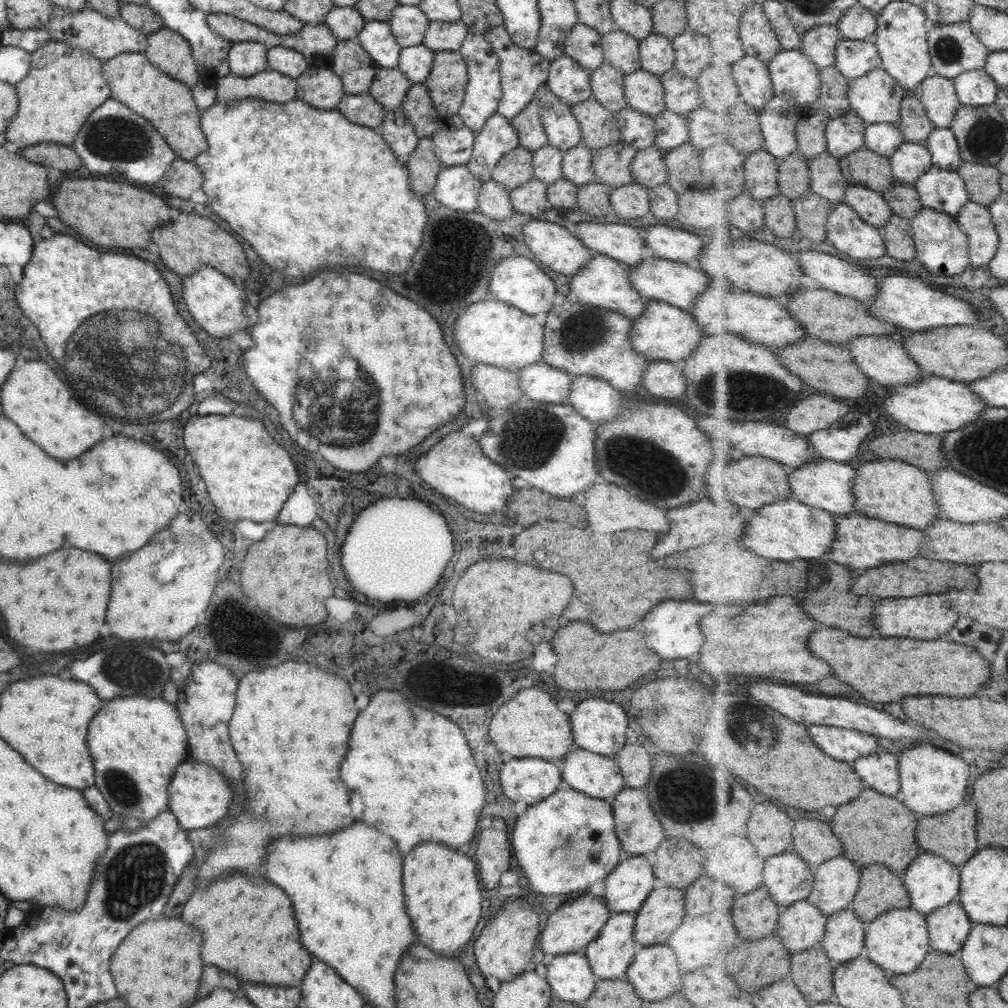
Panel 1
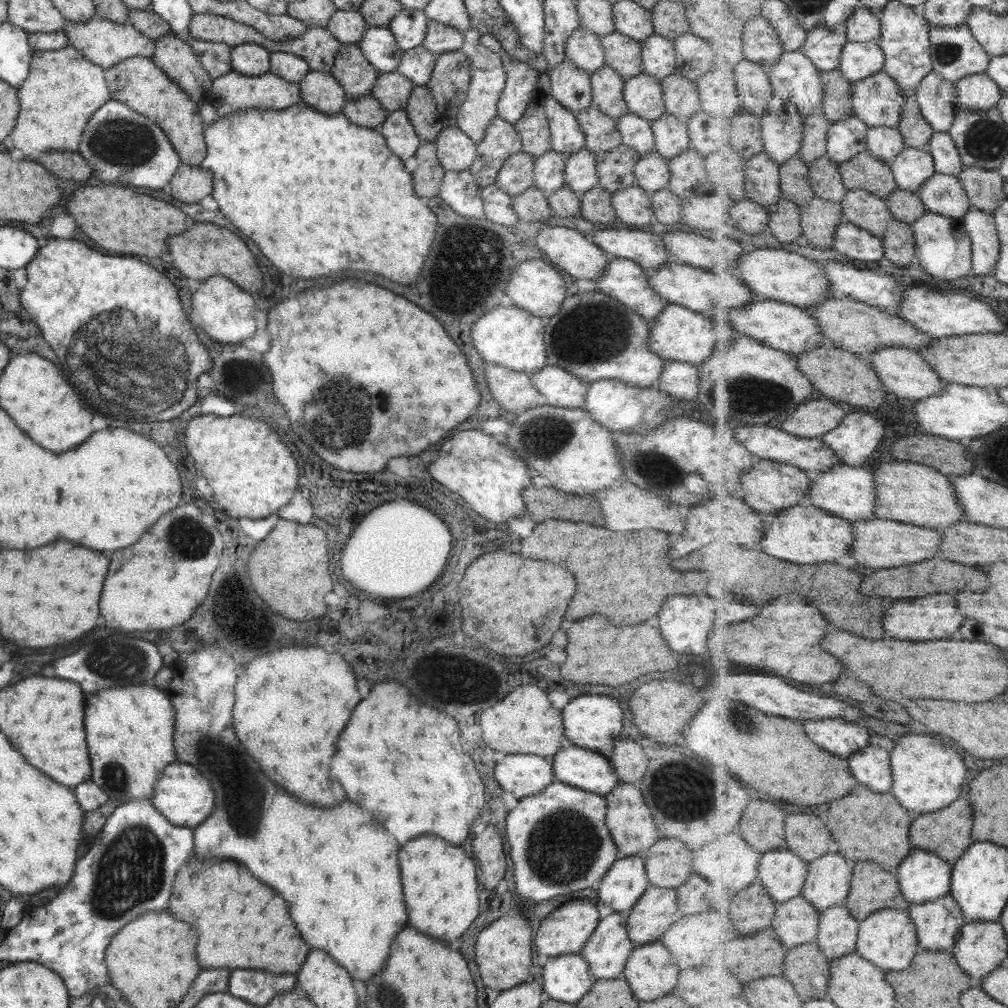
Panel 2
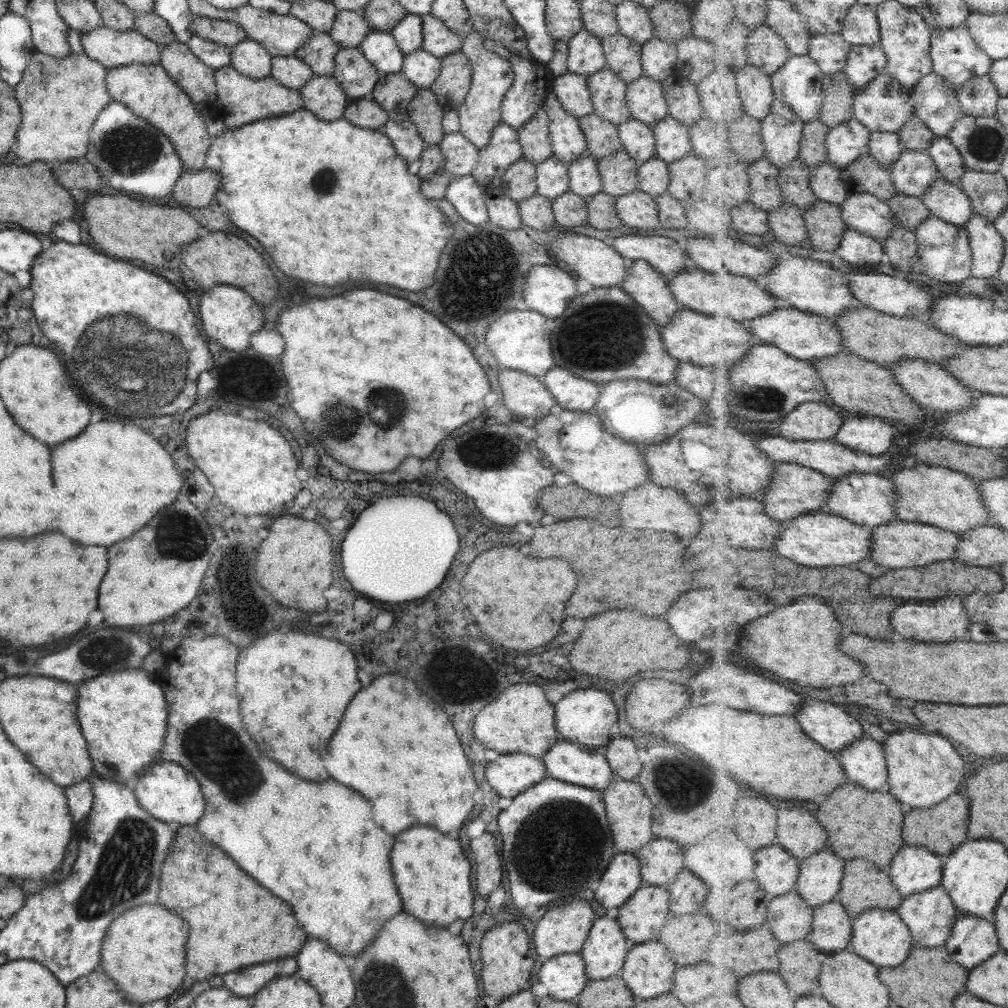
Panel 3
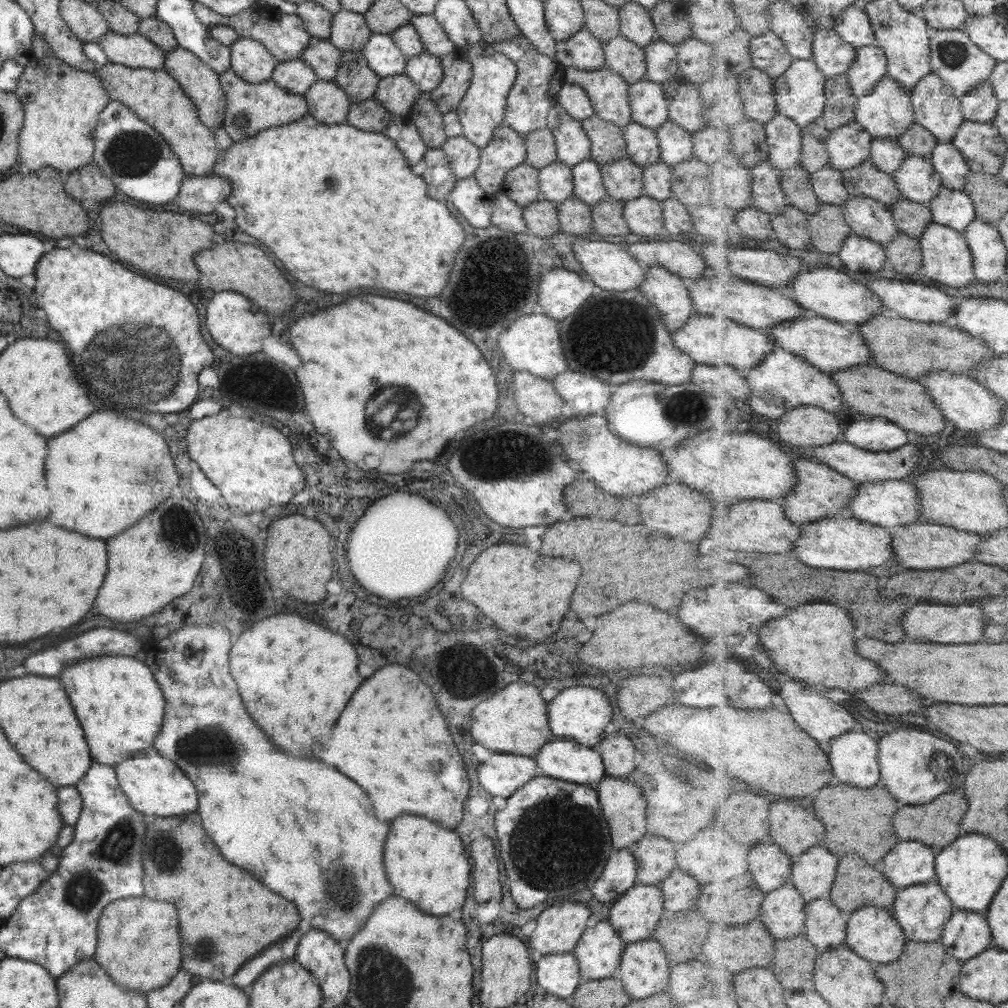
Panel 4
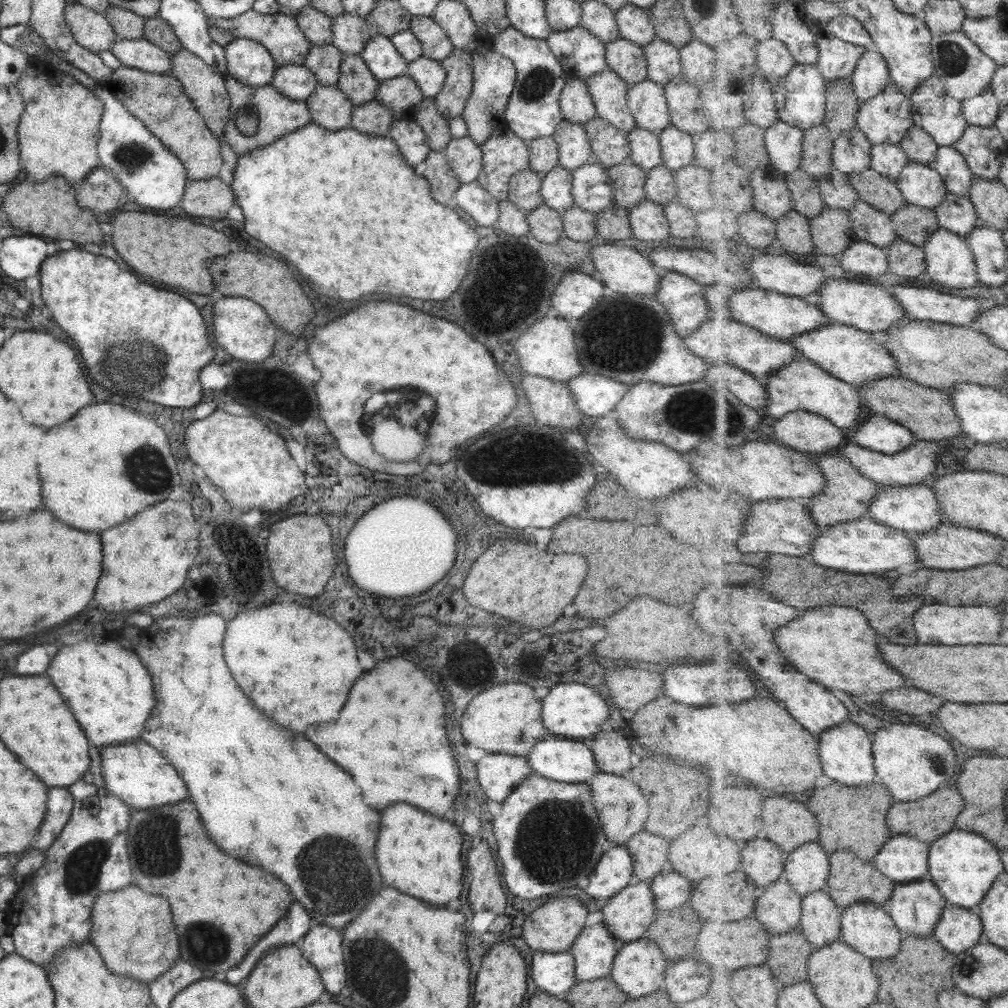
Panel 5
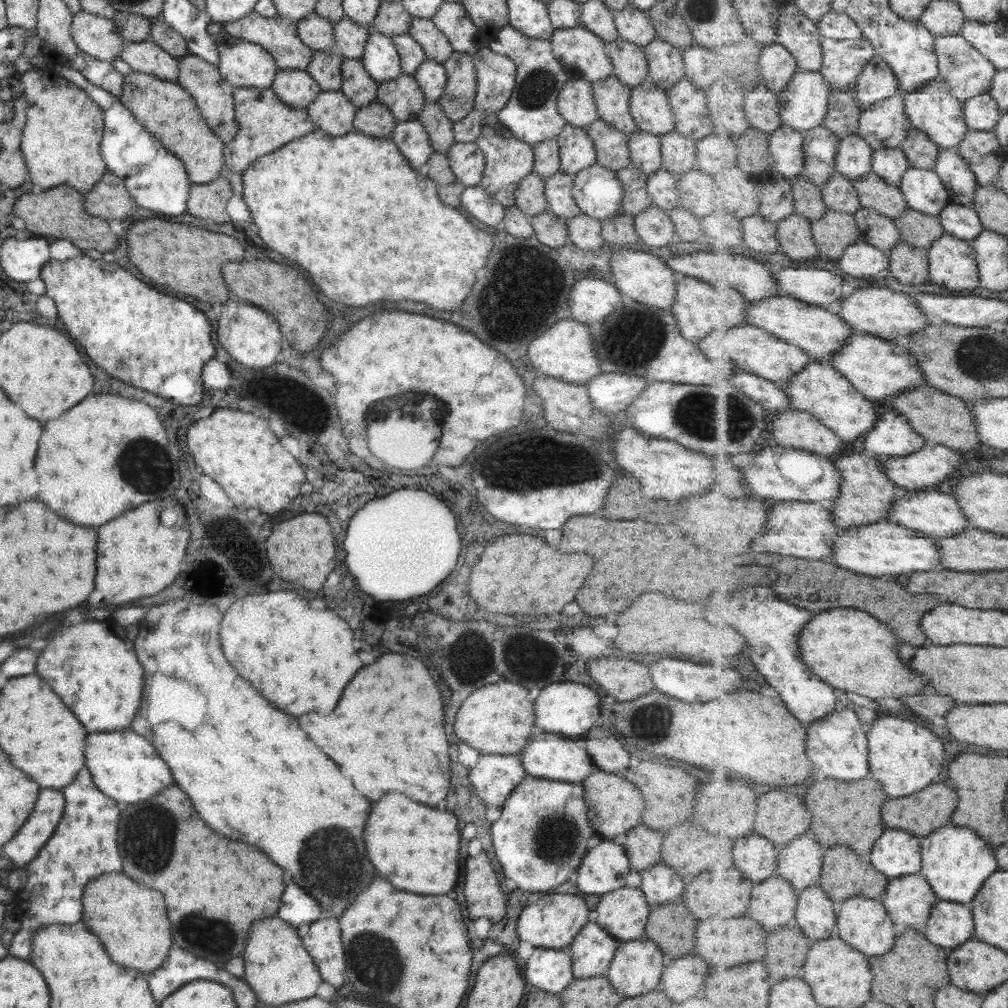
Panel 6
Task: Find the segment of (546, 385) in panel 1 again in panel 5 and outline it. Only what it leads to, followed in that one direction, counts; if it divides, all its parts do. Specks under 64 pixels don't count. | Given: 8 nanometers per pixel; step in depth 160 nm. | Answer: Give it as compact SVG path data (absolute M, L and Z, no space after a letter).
M581 374L575 380L567 380L564 385L567 392L573 395L576 406L581 410L583 416L589 416L589 418L603 417L606 412L613 411L615 405L627 393L627 388L631 386L606 376L599 376L599 374Z

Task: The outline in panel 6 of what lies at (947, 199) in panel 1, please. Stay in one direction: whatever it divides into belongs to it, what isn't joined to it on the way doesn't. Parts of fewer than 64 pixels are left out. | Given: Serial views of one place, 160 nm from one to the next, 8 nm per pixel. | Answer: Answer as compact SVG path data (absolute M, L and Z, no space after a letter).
M952 202L938 217L947 233L970 243L978 239L984 229L979 213L968 205Z

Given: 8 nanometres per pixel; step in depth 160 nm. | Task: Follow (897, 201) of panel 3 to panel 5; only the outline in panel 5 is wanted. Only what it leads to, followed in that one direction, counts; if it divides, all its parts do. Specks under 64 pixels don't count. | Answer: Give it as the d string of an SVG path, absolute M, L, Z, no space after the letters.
M907 202L892 214L892 220L899 238L919 247L925 247L931 233L940 229L934 209Z

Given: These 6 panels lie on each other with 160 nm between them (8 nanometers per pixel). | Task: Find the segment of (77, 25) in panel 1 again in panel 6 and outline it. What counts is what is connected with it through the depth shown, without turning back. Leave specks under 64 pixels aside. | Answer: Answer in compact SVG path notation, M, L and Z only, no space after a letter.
M150 40L125 43L119 59L128 64L132 71L174 83L178 80L178 60Z

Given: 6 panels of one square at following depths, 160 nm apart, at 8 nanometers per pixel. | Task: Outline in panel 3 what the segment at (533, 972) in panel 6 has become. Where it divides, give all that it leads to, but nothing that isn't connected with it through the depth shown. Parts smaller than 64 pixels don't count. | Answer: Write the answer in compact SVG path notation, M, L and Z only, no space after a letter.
M578 953L559 954L545 960L538 971L538 982L546 990L546 994L557 1000L571 1000L583 990L587 978L584 975L584 962Z

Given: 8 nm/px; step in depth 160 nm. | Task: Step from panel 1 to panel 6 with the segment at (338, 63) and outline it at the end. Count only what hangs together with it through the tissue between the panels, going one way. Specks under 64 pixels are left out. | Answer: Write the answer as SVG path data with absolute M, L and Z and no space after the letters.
M343 59L340 64L342 83L340 91L356 108L375 101L378 83L365 72L360 59Z

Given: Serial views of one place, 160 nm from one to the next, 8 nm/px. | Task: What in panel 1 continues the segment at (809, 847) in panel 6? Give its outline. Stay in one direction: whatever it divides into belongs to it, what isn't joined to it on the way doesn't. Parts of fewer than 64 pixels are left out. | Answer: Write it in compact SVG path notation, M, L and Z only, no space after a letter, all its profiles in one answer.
M834 858L814 867L814 890L808 896L827 916L849 908L859 892L862 873L849 858Z

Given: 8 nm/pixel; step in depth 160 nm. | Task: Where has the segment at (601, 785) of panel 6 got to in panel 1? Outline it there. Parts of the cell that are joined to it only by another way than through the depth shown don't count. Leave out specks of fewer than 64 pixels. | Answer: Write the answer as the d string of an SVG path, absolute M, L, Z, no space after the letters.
M625 786L611 798L609 803L614 831L620 844L622 856L652 855L666 837L660 822L655 818L654 812L651 812L650 804L647 802L647 794L641 792L641 790L631 790L631 788Z

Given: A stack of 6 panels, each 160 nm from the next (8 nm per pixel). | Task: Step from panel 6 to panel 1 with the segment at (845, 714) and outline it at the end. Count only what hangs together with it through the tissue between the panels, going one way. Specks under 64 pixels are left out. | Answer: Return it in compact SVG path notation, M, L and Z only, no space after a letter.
M881 747L874 755L854 760L852 765L870 789L890 797L902 791L899 759L893 752Z

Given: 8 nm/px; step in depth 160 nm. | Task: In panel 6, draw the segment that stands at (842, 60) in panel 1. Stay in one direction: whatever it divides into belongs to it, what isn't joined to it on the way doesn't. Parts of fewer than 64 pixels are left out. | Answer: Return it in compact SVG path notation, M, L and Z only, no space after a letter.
M876 55L858 76L858 81L853 88L864 110L897 95L900 84L890 64Z

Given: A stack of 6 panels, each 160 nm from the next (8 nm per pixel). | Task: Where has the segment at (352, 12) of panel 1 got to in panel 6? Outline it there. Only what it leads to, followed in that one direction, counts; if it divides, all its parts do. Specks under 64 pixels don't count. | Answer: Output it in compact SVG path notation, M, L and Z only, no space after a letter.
M344 16L332 23L332 31L336 51L345 59L359 59L363 54L370 29L359 26Z

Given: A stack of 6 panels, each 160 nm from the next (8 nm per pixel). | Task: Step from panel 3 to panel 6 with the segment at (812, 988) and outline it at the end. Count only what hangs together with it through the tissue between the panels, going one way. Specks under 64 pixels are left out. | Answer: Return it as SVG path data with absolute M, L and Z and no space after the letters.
M779 928L767 938L769 956L765 958L771 976L788 979L802 976L807 955L815 940L801 928Z

